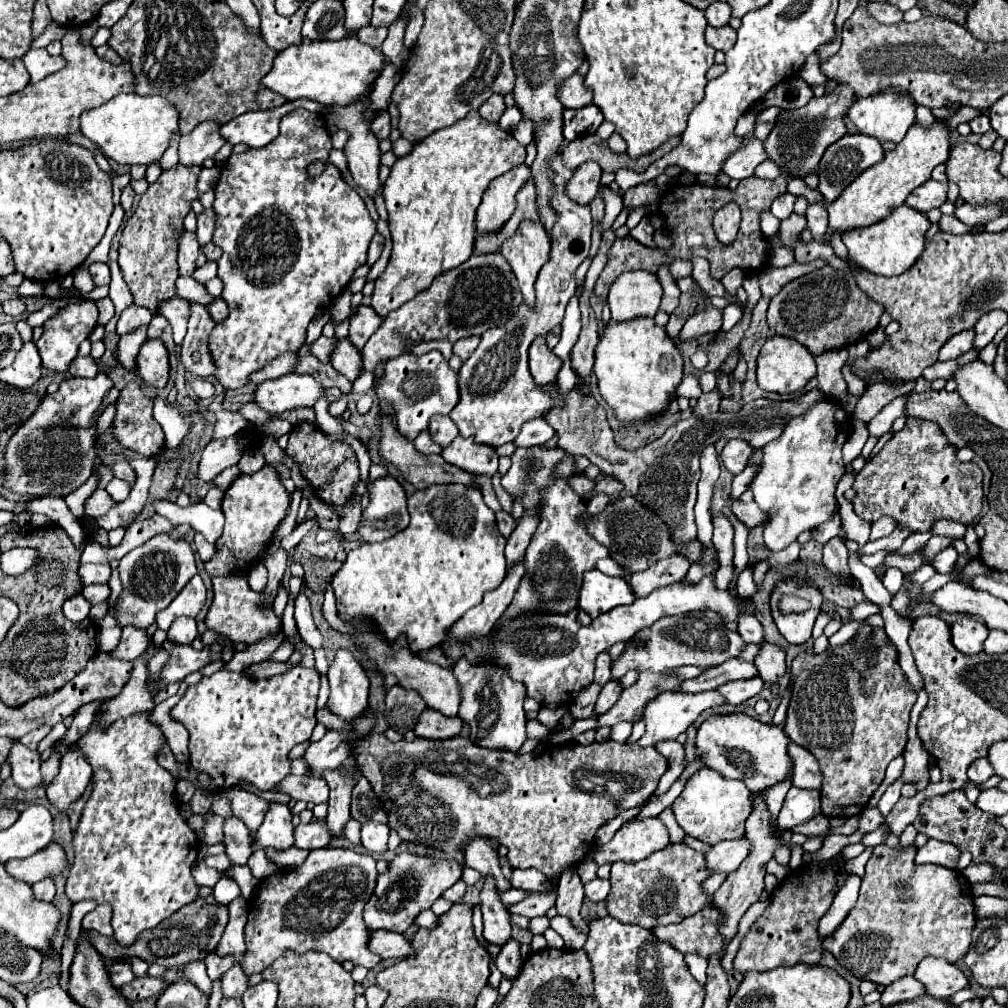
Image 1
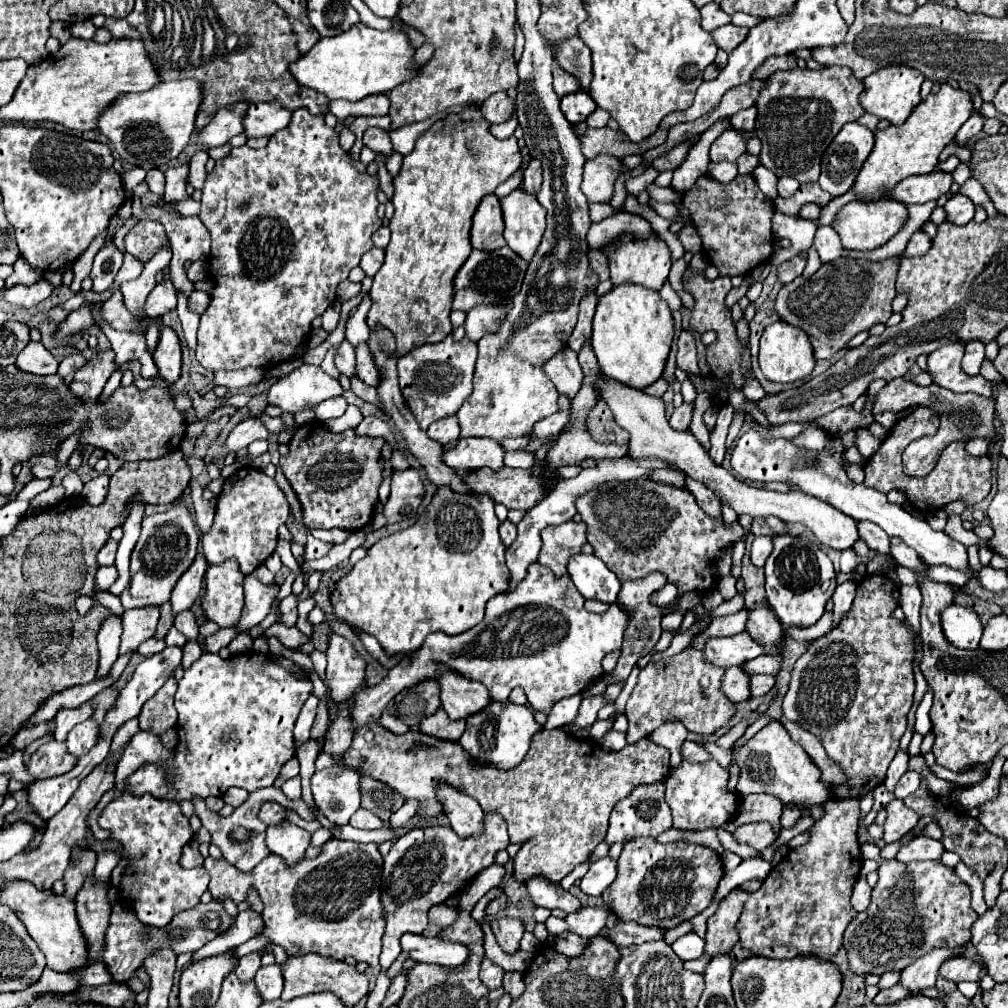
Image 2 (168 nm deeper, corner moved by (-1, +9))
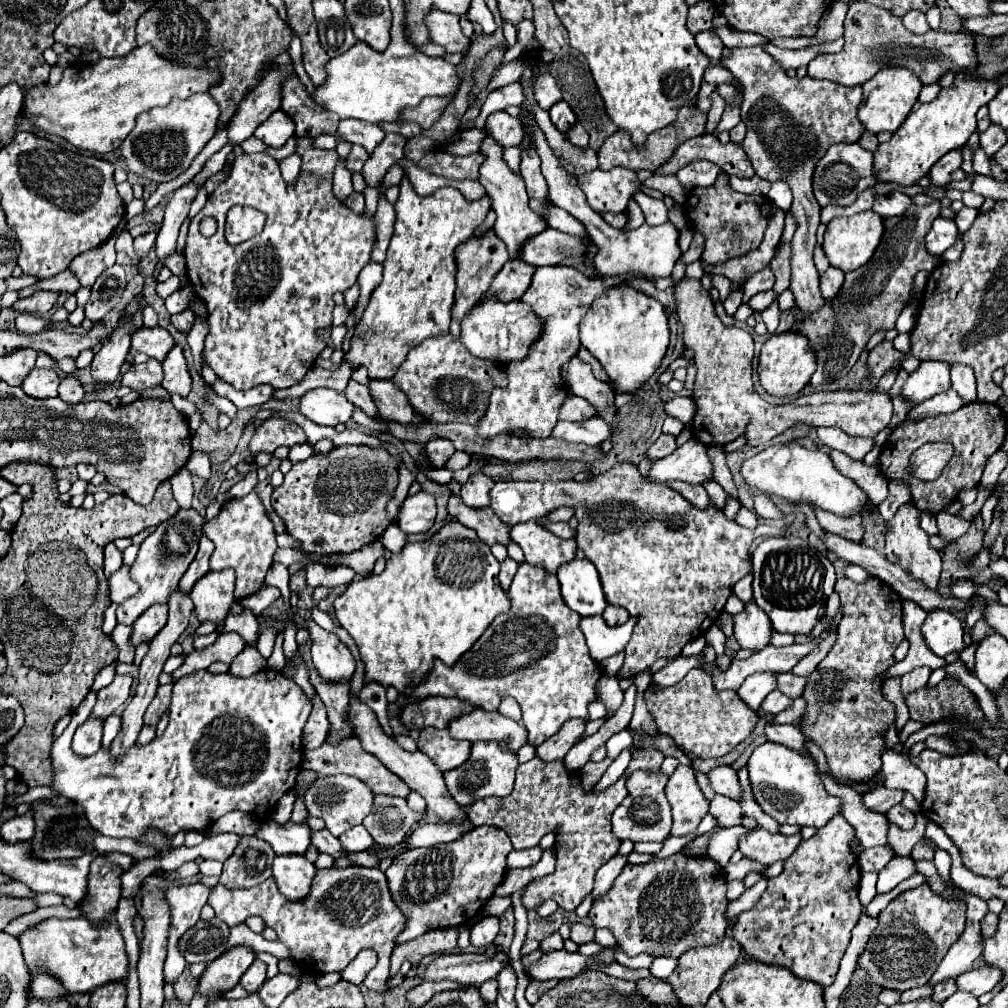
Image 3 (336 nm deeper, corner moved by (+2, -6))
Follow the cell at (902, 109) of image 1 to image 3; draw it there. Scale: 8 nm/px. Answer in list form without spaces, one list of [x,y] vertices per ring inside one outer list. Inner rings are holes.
[[[883,66],[871,80],[867,80],[861,86],[863,88],[863,102],[859,106],[859,120],[873,134],[883,132],[883,130],[895,132],[903,124],[907,114],[911,112],[913,104],[917,102],[921,86],[923,84],[919,82],[919,78],[911,70],[899,68],[899,66]]]

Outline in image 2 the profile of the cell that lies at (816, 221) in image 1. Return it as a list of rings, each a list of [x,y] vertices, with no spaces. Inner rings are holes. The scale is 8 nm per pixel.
[[[820,225],[816,229],[816,237],[814,237],[814,247],[822,259],[822,263],[828,263],[828,261],[834,261],[842,255],[842,243],[840,243],[840,237],[838,233],[832,229],[832,227],[824,227]]]

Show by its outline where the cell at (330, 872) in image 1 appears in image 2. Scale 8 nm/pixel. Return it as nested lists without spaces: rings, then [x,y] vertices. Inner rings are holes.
[[[330,839],[322,845],[316,859],[304,859],[300,865],[288,867],[280,857],[270,853],[252,873],[240,873],[228,865],[224,857],[212,859],[208,865],[210,893],[216,897],[230,897],[234,903],[244,901],[246,891],[254,885],[262,891],[264,903],[264,931],[274,945],[286,949],[288,955],[320,953],[326,957],[344,959],[352,955],[370,967],[378,965],[380,939],[384,933],[382,905],[380,905],[380,877],[382,855],[374,843],[356,843]]]

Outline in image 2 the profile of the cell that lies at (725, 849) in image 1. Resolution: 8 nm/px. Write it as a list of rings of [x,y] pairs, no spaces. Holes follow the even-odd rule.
[[[768,823],[738,825],[732,835],[734,835],[734,839],[738,839],[738,843],[748,845],[748,847],[752,847],[756,851],[762,851],[762,849],[770,847],[776,841],[776,835],[774,835],[774,831],[772,831],[772,827]]]

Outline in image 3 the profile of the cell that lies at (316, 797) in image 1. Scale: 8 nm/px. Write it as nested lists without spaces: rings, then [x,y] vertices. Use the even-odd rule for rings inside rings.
[[[335,774],[335,776],[319,776],[311,788],[305,792],[305,808],[309,816],[317,816],[325,820],[325,828],[333,836],[341,836],[341,832],[357,826],[363,822],[363,818],[371,812],[373,806],[373,792],[367,784],[353,776]]]

